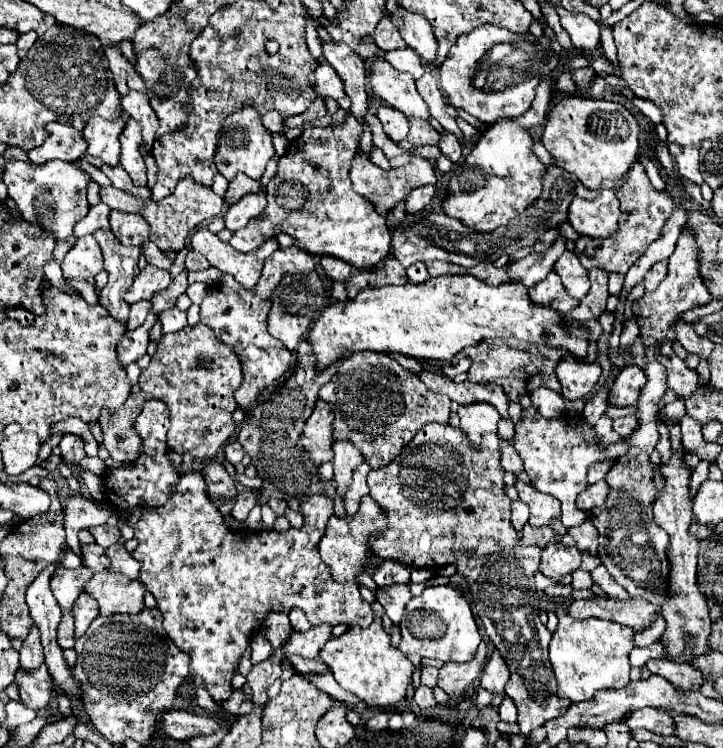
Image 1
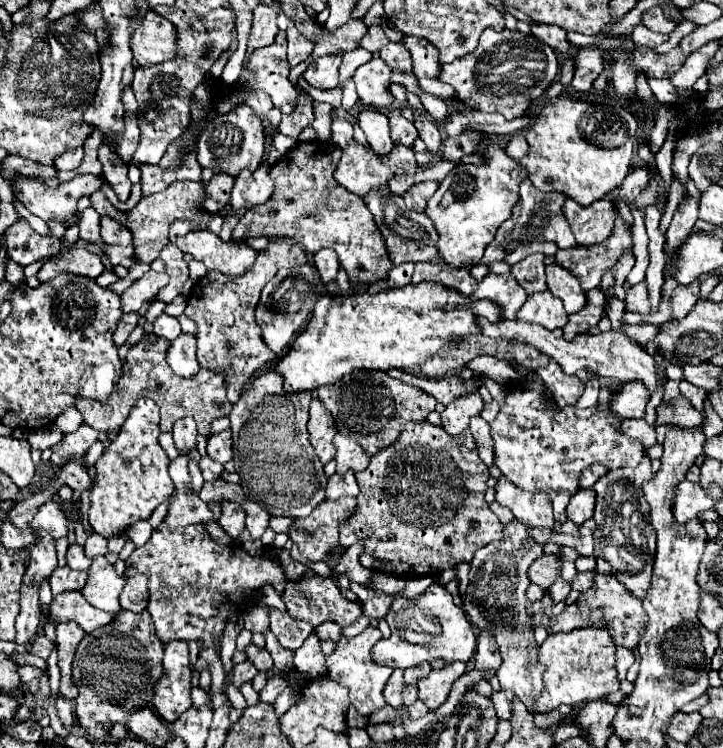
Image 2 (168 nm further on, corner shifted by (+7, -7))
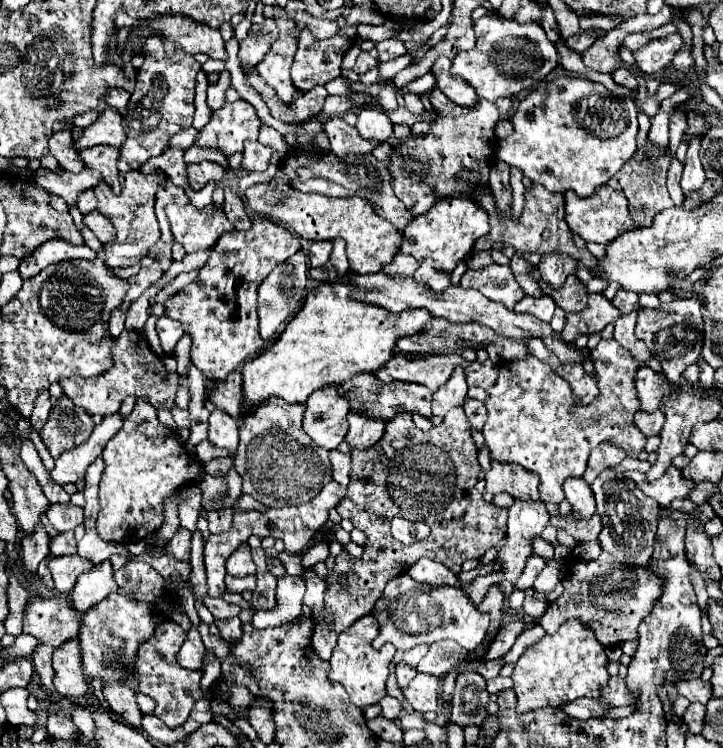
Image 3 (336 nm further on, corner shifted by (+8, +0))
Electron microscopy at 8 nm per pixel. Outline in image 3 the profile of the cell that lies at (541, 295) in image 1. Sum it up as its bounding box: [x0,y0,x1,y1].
[515,296,555,322]

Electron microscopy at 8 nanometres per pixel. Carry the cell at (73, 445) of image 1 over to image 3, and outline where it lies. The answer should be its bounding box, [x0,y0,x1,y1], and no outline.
[41,394,93,460]

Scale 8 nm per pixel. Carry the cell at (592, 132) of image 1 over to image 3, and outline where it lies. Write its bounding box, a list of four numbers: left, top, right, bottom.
[497,78,637,198]

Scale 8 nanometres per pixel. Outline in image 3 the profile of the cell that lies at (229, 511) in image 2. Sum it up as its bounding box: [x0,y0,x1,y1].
[207,510,233,534]

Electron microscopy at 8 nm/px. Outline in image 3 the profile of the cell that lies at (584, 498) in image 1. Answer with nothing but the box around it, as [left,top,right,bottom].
[563,478,595,518]

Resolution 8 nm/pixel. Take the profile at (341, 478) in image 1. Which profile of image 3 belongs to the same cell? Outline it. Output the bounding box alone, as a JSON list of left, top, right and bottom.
[345,412,385,448]

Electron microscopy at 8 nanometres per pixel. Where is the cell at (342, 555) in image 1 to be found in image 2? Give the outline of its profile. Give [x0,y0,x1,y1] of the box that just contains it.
[290,497,356,561]

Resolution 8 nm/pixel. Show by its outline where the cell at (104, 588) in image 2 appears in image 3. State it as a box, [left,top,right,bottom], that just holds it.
[69,560,117,614]

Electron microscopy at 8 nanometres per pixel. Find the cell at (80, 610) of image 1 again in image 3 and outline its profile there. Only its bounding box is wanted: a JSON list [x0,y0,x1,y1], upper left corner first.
[53,640,91,700]

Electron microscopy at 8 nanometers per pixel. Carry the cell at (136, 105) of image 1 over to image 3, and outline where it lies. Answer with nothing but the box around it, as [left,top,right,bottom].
[71,108,125,150]

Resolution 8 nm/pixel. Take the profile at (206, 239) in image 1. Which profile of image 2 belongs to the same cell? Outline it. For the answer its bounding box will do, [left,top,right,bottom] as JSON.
[178,229,258,275]

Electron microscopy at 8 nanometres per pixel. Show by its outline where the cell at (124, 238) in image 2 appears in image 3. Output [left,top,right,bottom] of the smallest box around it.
[83,210,115,244]

